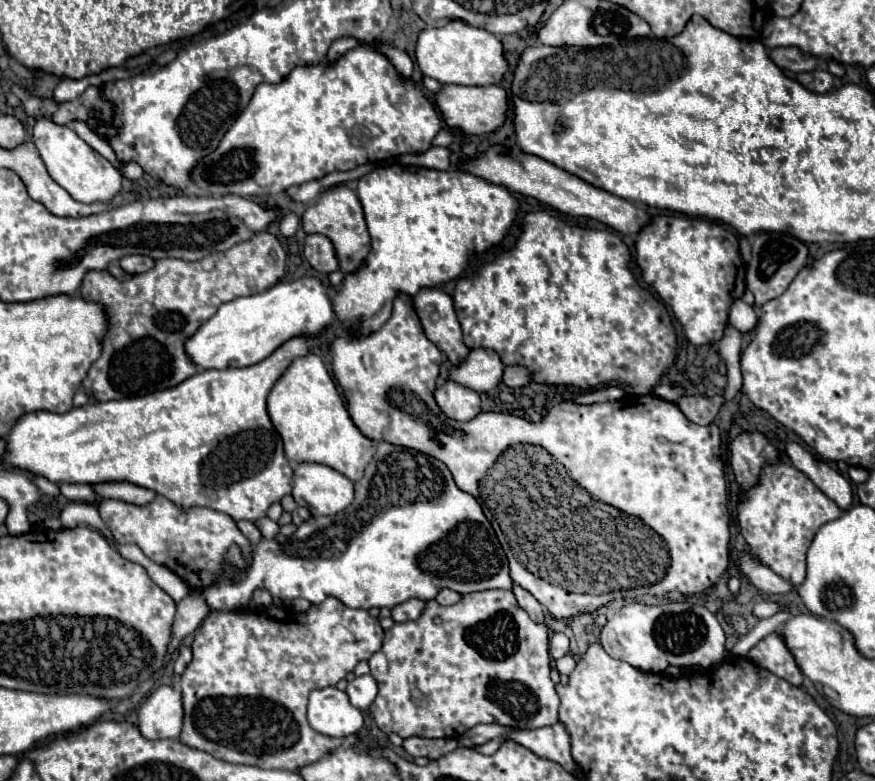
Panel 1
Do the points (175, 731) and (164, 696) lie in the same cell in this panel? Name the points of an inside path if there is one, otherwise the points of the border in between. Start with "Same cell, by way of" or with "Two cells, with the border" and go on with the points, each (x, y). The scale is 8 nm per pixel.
Same cell, by way of (164, 714)

